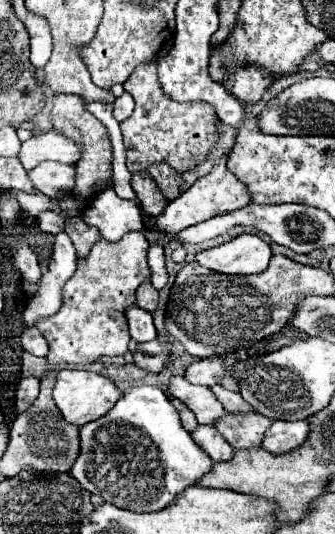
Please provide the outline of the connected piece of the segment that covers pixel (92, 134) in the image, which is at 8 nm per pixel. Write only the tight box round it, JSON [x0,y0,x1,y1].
[51,94,113,202]

